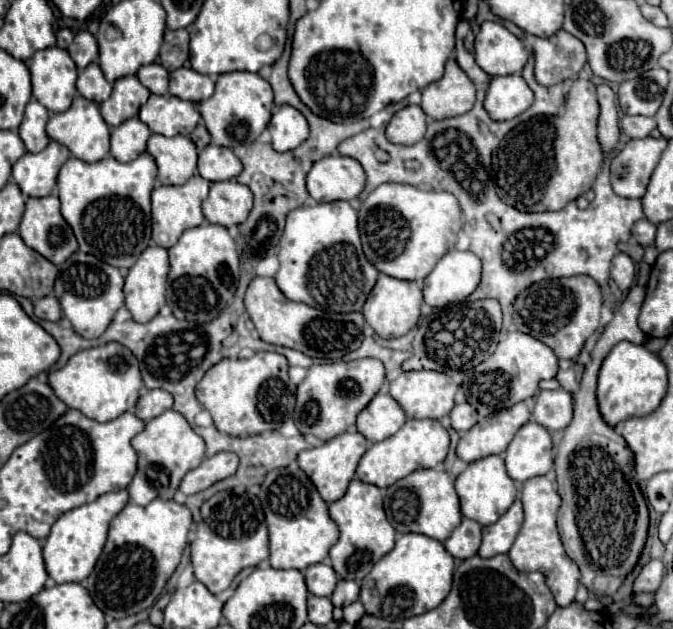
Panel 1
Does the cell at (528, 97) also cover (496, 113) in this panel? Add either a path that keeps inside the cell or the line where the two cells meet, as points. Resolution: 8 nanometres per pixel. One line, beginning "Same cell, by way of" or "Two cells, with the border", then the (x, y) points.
Same cell, by way of (508, 94)

